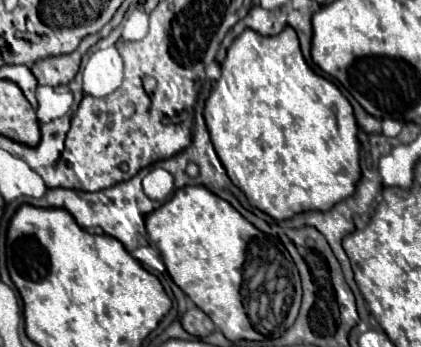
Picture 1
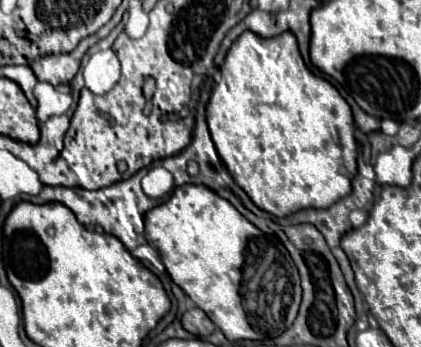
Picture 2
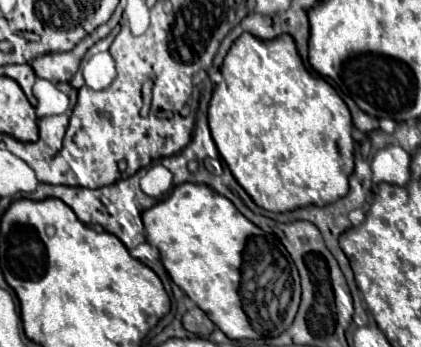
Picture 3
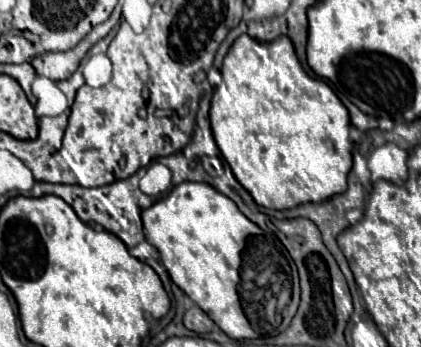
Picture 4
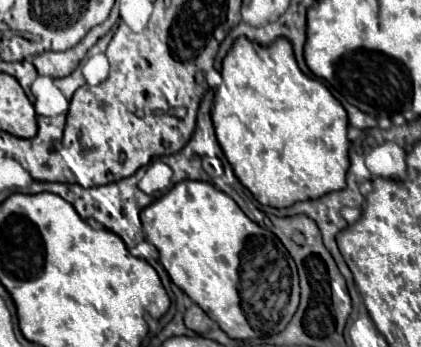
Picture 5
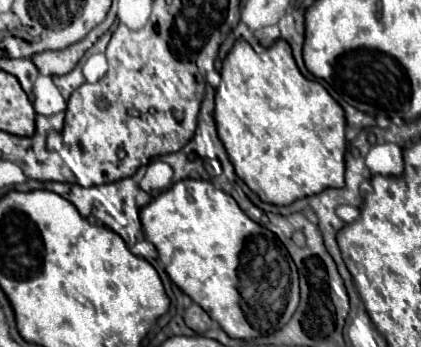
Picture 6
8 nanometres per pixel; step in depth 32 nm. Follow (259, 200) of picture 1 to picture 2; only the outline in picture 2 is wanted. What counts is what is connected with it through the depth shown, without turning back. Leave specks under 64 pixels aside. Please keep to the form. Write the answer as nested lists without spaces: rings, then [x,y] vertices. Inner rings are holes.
[[[246,30],[240,38],[234,40],[234,44],[230,46],[224,64],[220,66],[222,72],[222,80],[214,86],[212,96],[208,100],[206,106],[206,122],[212,134],[212,142],[216,146],[216,152],[220,156],[220,160],[224,162],[224,166],[228,168],[230,176],[234,178],[234,182],[248,194],[248,198],[264,212],[276,216],[276,218],[284,218],[290,216],[298,210],[306,210],[306,208],[330,208],[332,204],[336,204],[336,200],[342,200],[344,196],[348,196],[348,192],[352,192],[352,180],[356,178],[356,158],[358,158],[358,144],[354,138],[354,118],[352,118],[352,110],[348,106],[348,102],[340,96],[340,92],[322,76],[316,76],[310,72],[310,68],[304,64],[302,54],[298,50],[298,42],[296,36],[286,30],[274,38],[262,38],[250,30]]]

